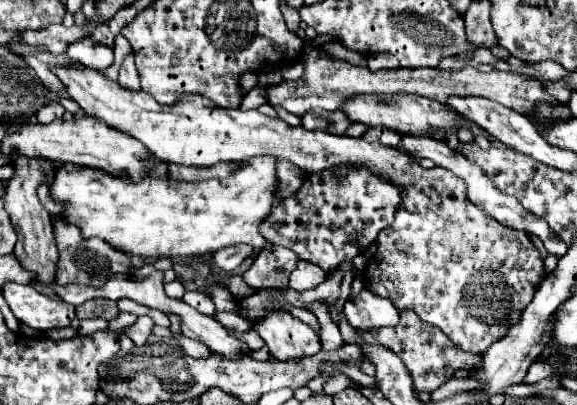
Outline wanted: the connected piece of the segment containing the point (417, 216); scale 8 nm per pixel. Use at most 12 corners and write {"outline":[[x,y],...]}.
{"outline":[[52,67],[158,161],[362,167],[402,201],[366,289],[480,355],[544,259],[398,147]]}

